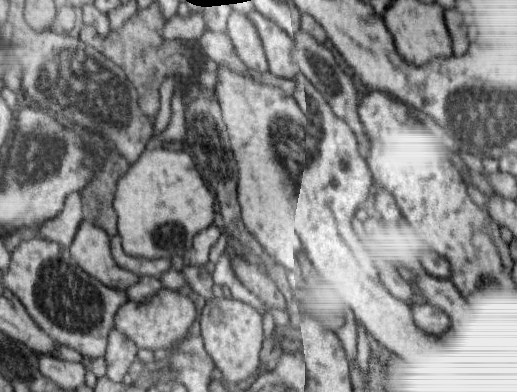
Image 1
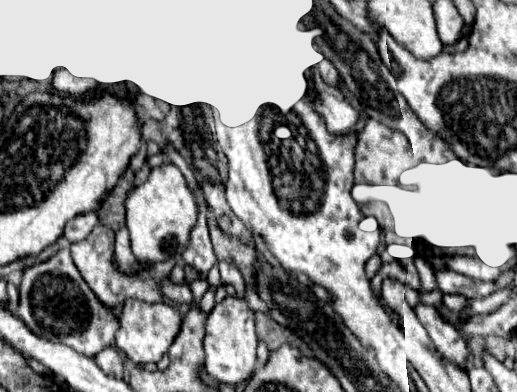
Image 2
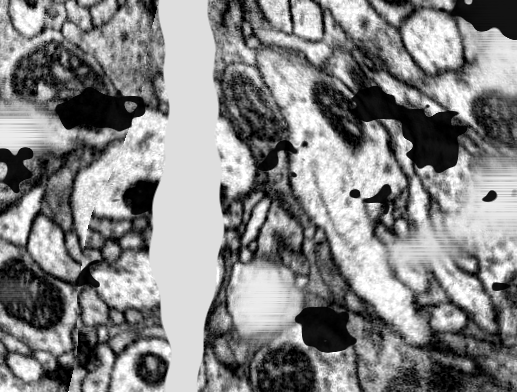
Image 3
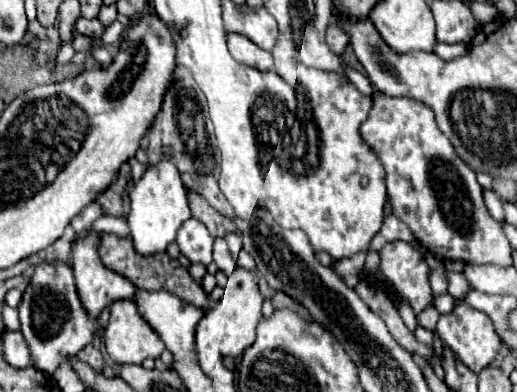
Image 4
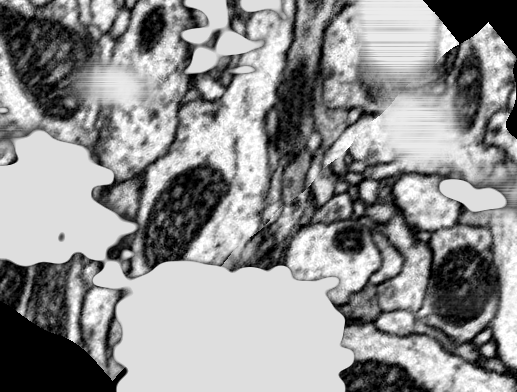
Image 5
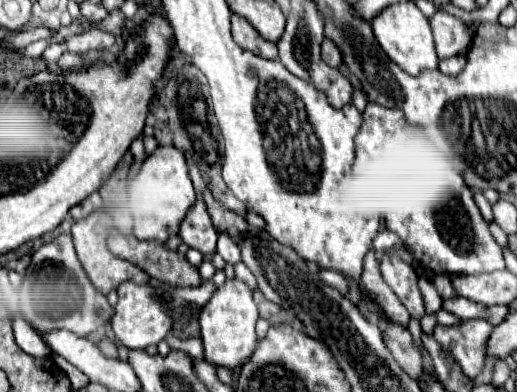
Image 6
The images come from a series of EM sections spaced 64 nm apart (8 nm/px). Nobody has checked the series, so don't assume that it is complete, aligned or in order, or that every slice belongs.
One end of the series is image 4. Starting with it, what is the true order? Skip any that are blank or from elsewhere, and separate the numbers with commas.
4, 6, 2, 5, 1, 3

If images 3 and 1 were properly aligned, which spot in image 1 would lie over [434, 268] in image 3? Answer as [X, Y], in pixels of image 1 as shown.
[402, 266]

